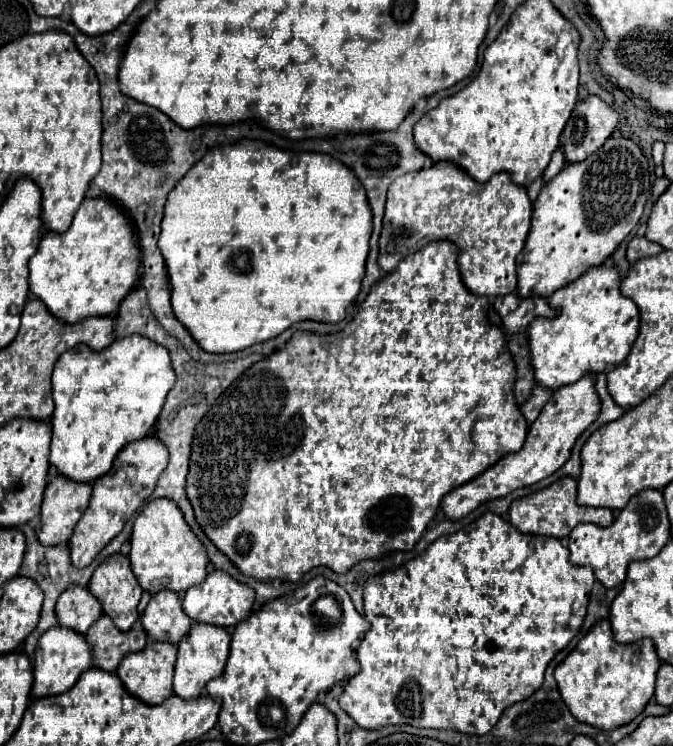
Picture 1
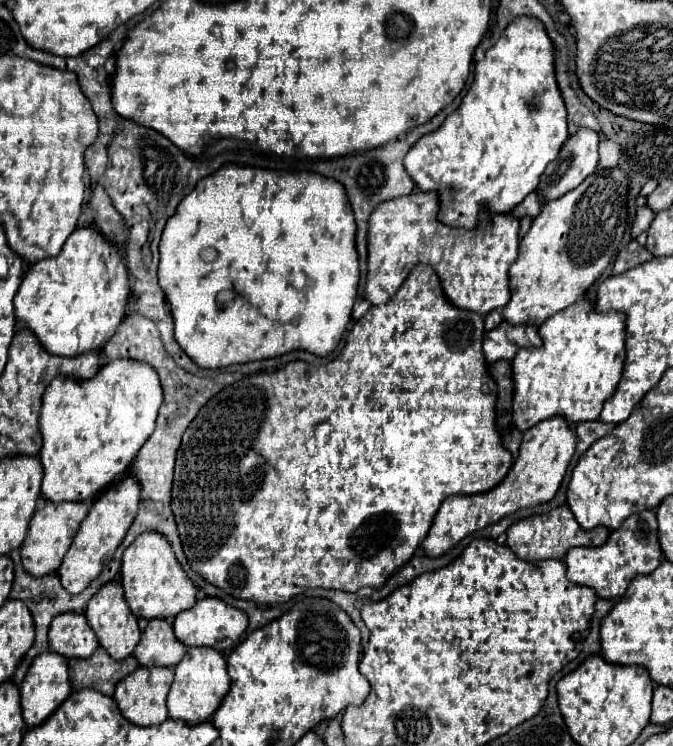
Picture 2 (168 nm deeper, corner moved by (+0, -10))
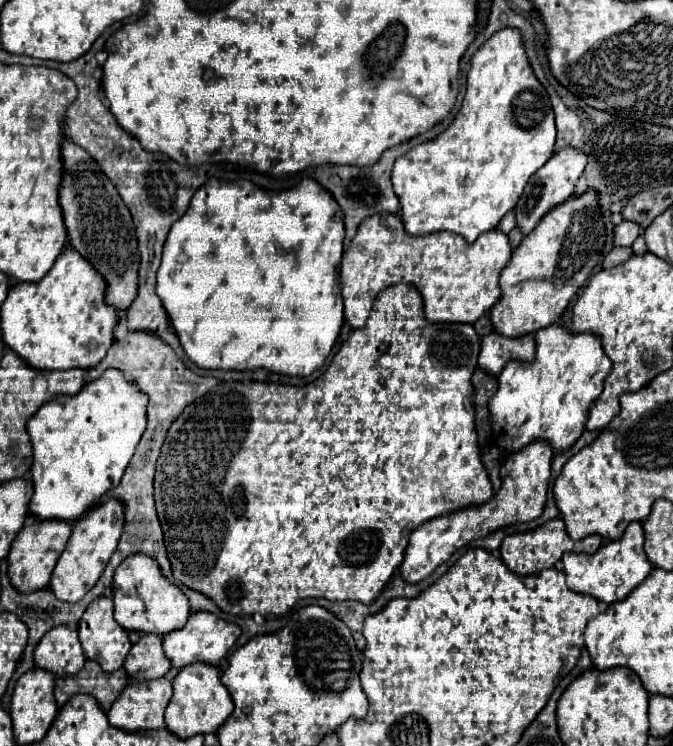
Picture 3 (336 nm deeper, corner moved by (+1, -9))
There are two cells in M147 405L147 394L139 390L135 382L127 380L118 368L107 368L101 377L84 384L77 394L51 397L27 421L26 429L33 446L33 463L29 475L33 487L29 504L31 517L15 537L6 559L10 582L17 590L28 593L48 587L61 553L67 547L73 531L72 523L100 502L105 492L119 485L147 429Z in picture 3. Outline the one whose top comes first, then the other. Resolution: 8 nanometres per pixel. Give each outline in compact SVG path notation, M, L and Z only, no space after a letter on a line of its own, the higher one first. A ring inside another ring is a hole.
M118 368L105 369L101 377L84 384L77 394L59 394L45 401L26 424L33 446L33 463L29 475L33 493L29 516L41 520L74 522L100 502L105 492L118 486L147 429L147 405L147 394L139 390L135 382L127 380Z
M31 516L23 525L23 529L15 537L11 551L7 556L10 582L23 593L48 587L53 570L67 547L73 531L73 522L57 521L57 519L41 520Z

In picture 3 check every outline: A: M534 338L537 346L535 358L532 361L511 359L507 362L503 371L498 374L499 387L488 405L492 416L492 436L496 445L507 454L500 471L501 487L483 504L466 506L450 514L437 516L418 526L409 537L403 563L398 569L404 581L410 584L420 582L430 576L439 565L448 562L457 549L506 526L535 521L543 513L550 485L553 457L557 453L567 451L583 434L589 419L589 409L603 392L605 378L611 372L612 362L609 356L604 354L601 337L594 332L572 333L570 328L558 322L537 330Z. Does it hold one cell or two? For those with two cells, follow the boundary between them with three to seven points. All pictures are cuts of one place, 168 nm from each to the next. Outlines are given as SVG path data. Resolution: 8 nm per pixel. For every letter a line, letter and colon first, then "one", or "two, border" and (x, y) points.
A: two, border (556, 453), (543, 438), (536, 438), (520, 449), (507, 454)

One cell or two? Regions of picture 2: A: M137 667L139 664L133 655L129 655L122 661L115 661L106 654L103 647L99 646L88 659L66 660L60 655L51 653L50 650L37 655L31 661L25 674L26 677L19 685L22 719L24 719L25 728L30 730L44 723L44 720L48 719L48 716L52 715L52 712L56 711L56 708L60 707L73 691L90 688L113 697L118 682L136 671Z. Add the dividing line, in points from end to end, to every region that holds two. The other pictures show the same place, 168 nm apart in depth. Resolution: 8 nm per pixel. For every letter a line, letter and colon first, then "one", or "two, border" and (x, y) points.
A: two, border (68, 660), (68, 682), (73, 690)

